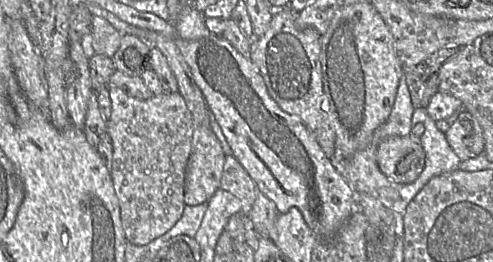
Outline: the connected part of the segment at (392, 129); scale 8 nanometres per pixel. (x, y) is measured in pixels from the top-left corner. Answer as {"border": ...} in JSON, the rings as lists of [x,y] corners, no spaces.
{"border":[[[400,80],[392,111],[385,123],[374,133],[371,145],[377,145],[390,136],[408,136],[412,130],[412,115],[415,108],[412,105],[407,84]]]}

